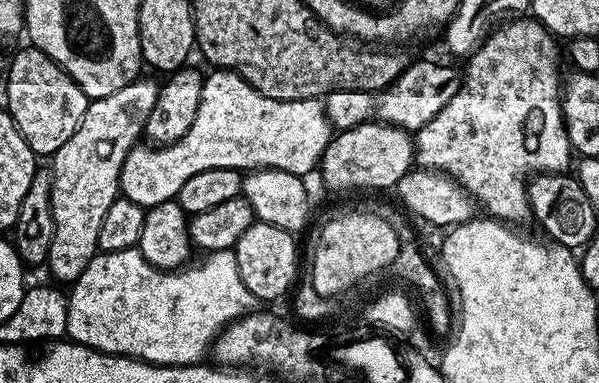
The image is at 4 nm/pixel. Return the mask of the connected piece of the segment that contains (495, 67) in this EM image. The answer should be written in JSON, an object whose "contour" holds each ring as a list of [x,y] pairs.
{"contour":[[[517,16],[509,21],[501,24],[506,24],[506,26],[498,25],[490,33],[489,37],[472,54],[468,55],[466,62],[469,63],[463,66],[463,77],[459,92],[451,100],[451,104],[447,104],[447,108],[443,108],[443,112],[439,112],[439,116],[435,116],[435,120],[429,121],[422,130],[416,131],[413,148],[415,151],[415,162],[420,169],[435,170],[454,178],[470,194],[474,203],[481,205],[482,202],[485,205],[484,213],[488,217],[498,219],[506,224],[521,224],[517,222],[523,221],[524,218],[528,219],[531,214],[527,180],[535,174],[559,174],[568,171],[571,163],[574,161],[575,151],[565,131],[565,117],[561,115],[561,98],[559,95],[563,90],[563,73],[561,74],[561,58],[557,55],[558,39],[548,33],[545,27],[532,16]]]}

